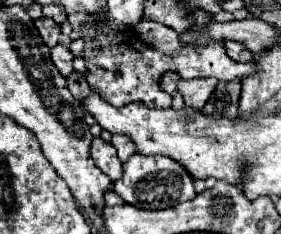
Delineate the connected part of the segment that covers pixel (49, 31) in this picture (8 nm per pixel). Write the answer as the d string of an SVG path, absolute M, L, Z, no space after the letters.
M38 18L38 20L34 20L34 26L36 26L36 30L38 30L38 34L42 36L42 40L44 40L44 44L48 46L48 48L54 48L56 44L58 44L58 36L60 36L60 26L52 20L52 18Z

